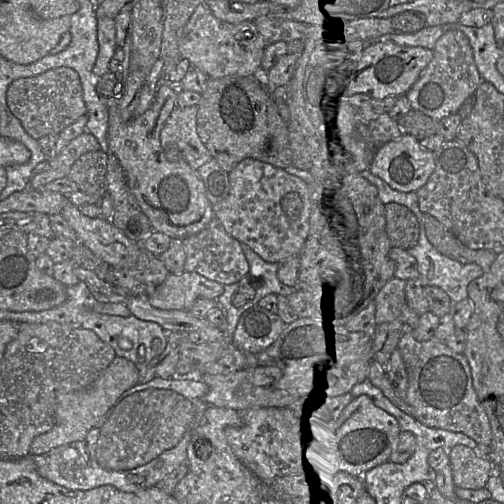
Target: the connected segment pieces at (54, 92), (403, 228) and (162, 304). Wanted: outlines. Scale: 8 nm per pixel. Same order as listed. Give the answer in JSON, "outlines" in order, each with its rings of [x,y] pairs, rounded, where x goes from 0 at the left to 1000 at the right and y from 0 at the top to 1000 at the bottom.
{"outlines":[[[[115,133],[71,151],[28,159],[14,177],[12,202],[50,260],[71,278],[113,268],[169,224],[157,153],[135,133]]],[[[786,401],[762,409],[766,458],[778,490],[813,494],[823,488],[833,466],[833,446],[823,425]]],[[[383,540],[335,544],[290,593],[308,613],[365,617],[395,591],[429,595],[444,567]]]]}

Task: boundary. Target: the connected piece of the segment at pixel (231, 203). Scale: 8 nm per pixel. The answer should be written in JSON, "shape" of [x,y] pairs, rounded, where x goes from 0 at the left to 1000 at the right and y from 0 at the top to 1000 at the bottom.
{"shape":[[[484,315],[452,343],[450,385],[419,411],[419,435],[478,486],[492,488],[532,522],[595,508],[617,452],[615,365],[506,315]]]}

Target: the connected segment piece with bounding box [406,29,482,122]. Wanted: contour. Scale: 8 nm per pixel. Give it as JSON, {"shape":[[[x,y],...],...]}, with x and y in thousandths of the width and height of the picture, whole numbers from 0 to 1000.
{"shape":[[[913,60],[885,62],[865,83],[859,115],[837,141],[806,190],[817,216],[831,218],[863,240],[909,224],[917,204],[942,185],[956,163],[927,71]]]}

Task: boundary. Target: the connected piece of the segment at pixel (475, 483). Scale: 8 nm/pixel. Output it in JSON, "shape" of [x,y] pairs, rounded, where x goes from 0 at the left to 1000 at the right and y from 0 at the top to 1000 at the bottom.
{"shape":[[[905,883],[891,893],[893,923],[905,966],[956,970],[984,931],[960,893],[952,895],[925,883]]]}

